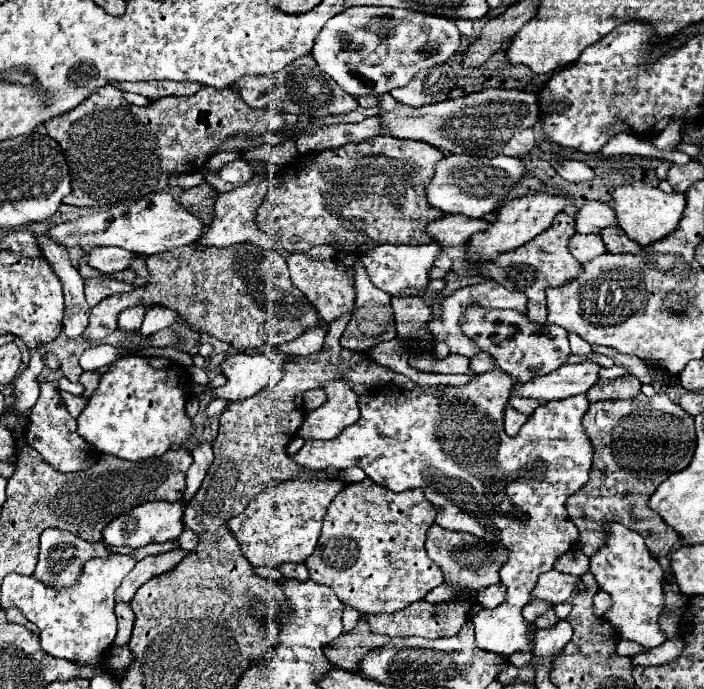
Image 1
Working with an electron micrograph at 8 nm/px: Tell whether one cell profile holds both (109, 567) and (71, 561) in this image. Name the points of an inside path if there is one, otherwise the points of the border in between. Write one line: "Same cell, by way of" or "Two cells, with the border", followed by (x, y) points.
Two cells, with the border (36, 578), (49, 588), (56, 588), (57, 590), (71, 588), (79, 580), (84, 565), (88, 561), (100, 557), (109, 557), (112, 554)

